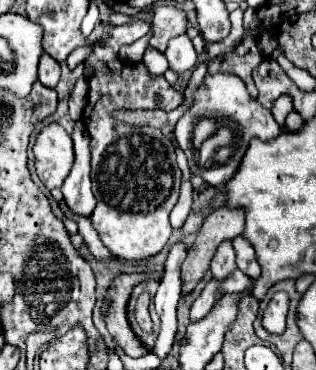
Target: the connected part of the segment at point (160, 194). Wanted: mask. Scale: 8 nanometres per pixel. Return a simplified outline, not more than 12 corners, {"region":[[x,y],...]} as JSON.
{"region":[[108,24],[84,62],[90,218],[106,248],[148,258],[172,234],[182,170],[162,130],[112,110],[182,102],[118,50],[150,26]]}

